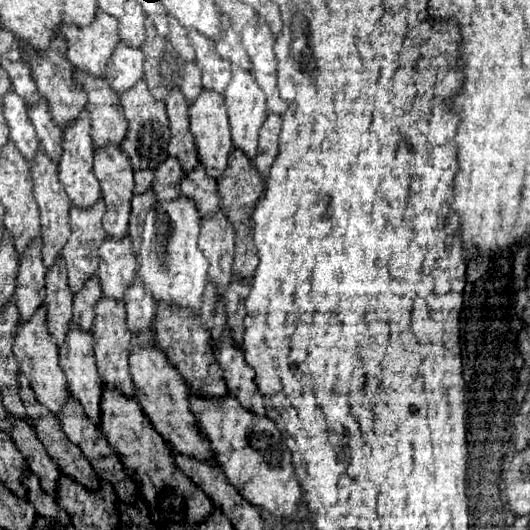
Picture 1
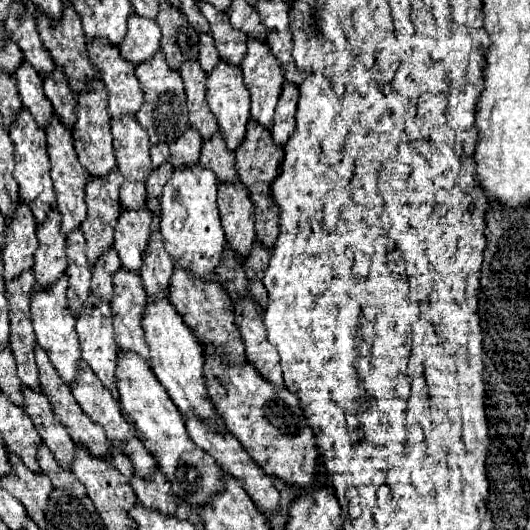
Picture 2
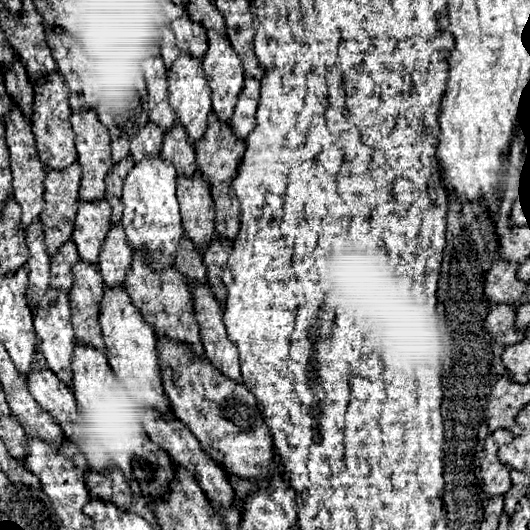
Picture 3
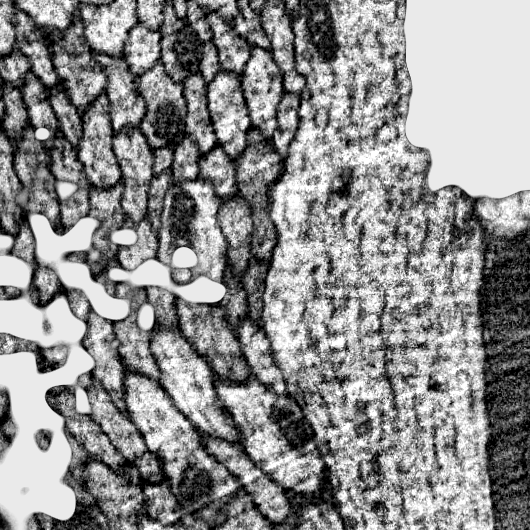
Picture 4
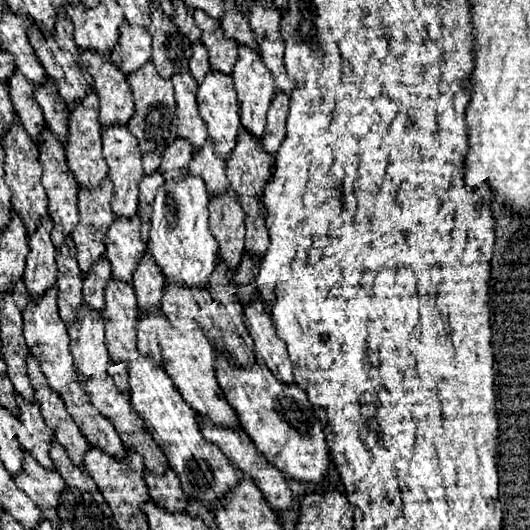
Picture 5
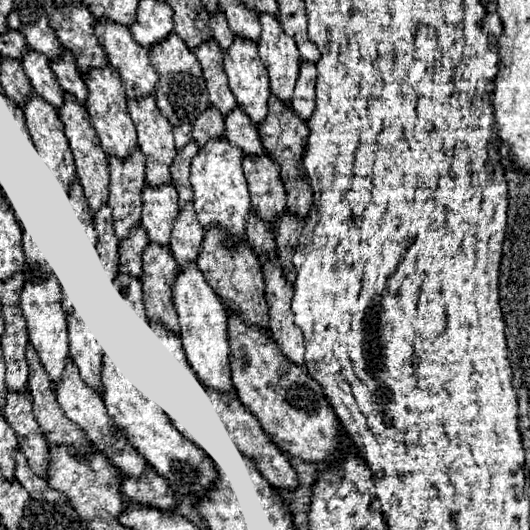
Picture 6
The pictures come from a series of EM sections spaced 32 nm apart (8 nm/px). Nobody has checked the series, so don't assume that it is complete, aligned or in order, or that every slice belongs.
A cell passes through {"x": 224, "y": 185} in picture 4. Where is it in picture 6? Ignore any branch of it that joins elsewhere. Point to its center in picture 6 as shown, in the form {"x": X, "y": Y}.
{"x": 241, "y": 132}

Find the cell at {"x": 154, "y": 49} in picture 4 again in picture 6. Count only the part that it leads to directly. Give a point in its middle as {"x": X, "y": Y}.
{"x": 154, "y": 23}

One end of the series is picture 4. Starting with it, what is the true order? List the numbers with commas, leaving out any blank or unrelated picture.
4, 1, 5, 2, 3, 6

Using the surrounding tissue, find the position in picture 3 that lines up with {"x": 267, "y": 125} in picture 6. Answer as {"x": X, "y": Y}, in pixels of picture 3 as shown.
{"x": 203, "y": 140}

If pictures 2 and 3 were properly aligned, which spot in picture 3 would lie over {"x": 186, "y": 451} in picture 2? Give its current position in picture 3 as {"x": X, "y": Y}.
{"x": 143, "y": 448}

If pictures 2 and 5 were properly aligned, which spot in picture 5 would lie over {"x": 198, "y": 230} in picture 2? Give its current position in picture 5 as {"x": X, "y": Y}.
{"x": 189, "y": 236}

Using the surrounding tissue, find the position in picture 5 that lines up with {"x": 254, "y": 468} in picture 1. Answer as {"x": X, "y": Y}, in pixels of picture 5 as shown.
{"x": 284, "y": 439}

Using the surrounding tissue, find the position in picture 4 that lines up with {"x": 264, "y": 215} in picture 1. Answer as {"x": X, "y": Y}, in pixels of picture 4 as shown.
{"x": 282, "y": 192}

